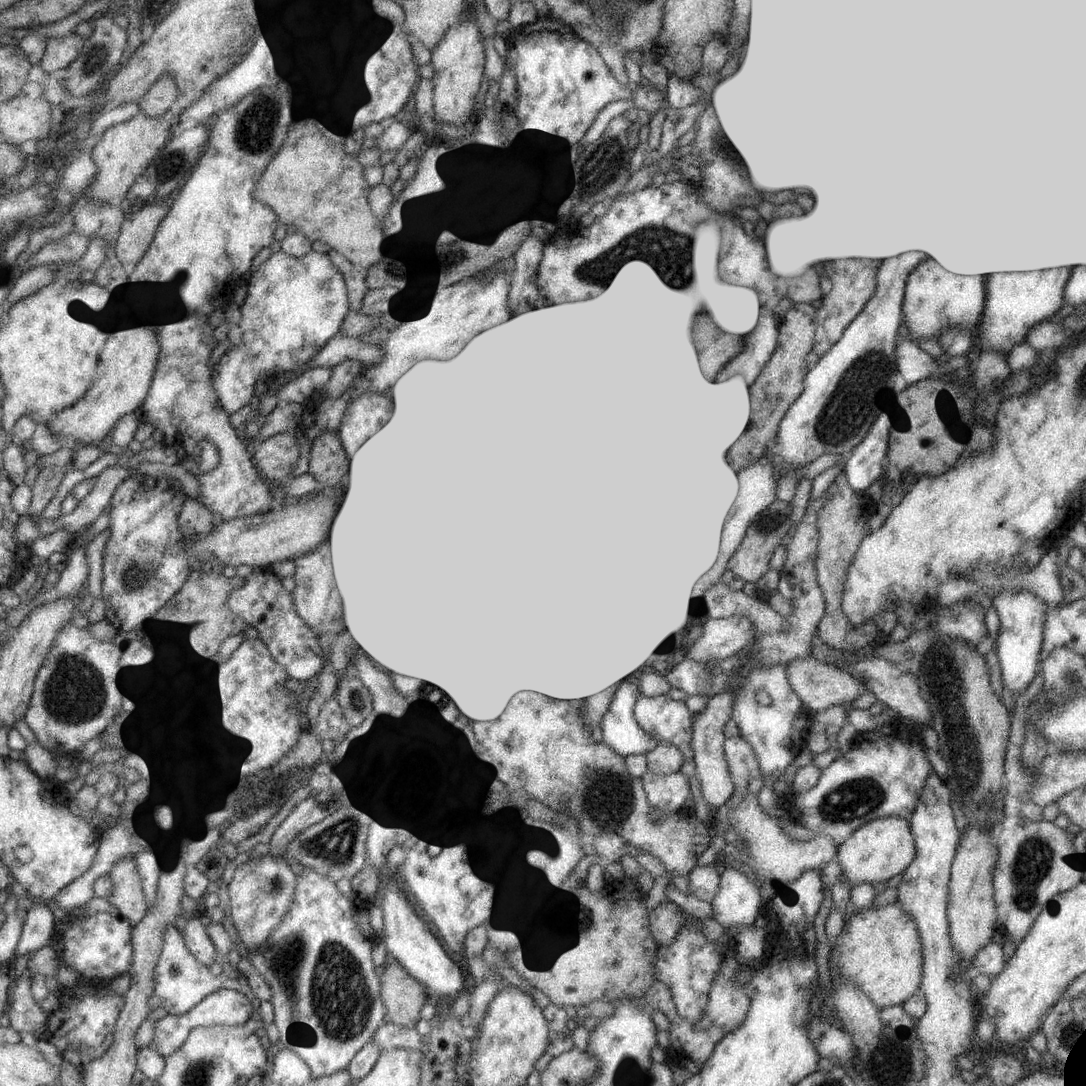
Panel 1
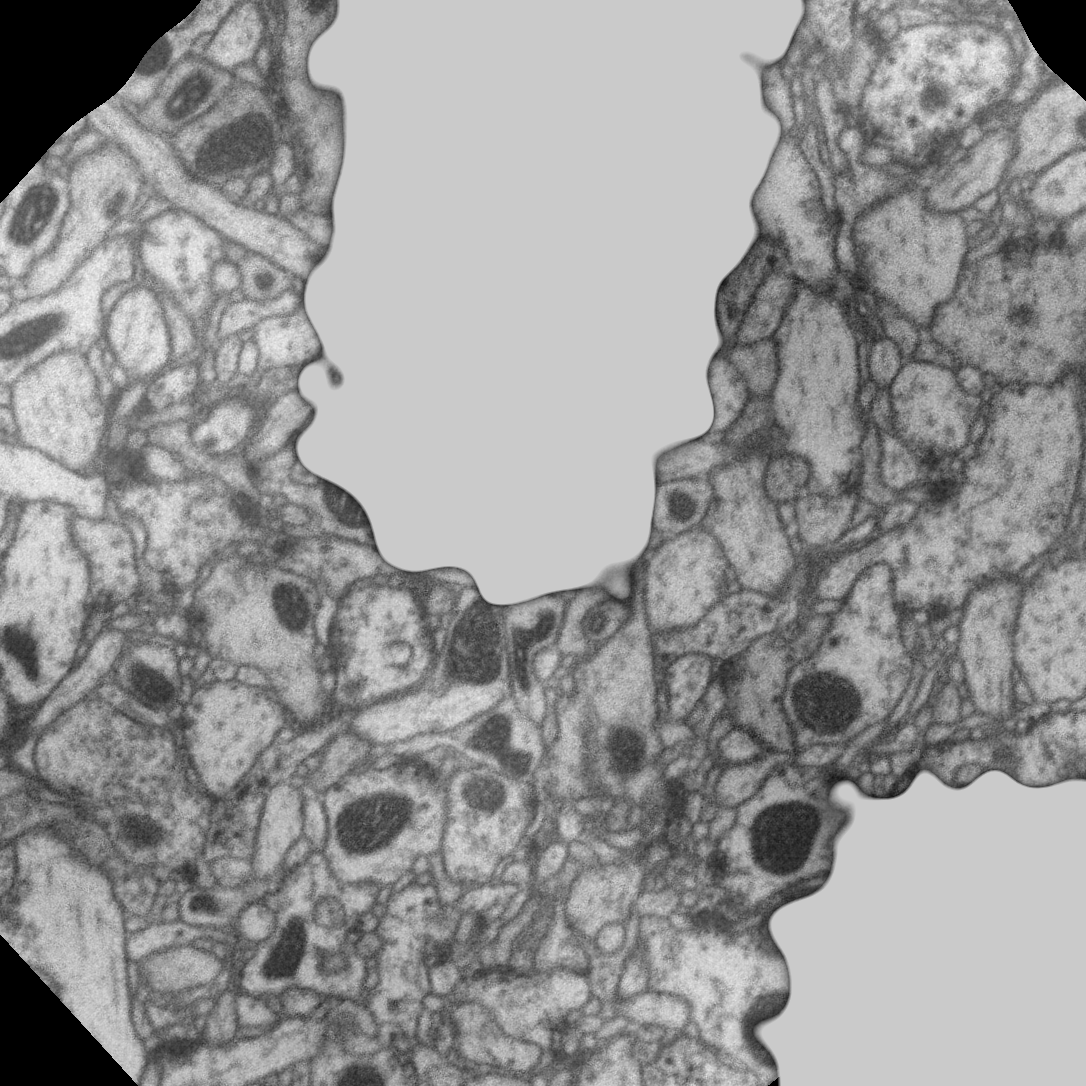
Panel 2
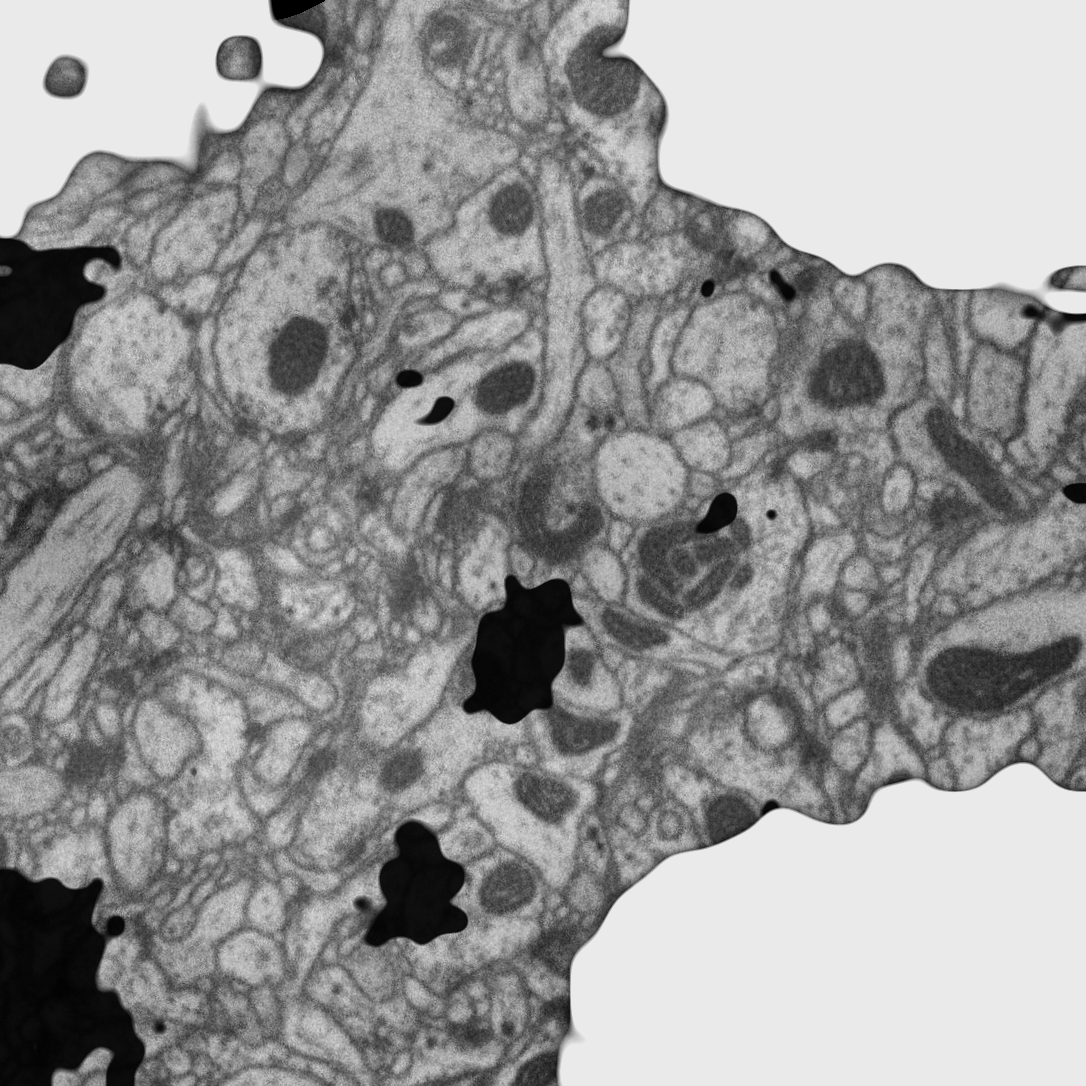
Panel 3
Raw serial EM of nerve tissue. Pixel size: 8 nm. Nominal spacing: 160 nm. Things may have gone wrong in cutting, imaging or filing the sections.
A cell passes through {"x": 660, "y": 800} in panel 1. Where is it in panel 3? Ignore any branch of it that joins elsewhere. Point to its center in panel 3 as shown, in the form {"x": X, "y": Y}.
{"x": 850, "y": 747}

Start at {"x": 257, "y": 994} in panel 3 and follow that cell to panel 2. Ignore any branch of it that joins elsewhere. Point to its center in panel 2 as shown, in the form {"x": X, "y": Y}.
{"x": 662, "y": 904}

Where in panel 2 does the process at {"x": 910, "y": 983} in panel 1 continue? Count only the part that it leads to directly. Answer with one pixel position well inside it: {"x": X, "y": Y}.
{"x": 55, "y": 404}

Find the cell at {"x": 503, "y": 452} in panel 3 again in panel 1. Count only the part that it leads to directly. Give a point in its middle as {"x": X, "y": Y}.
{"x": 327, "y": 462}

